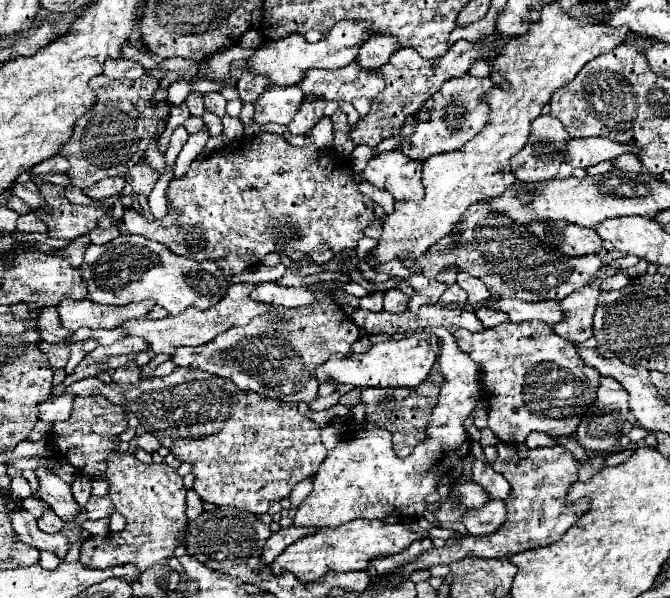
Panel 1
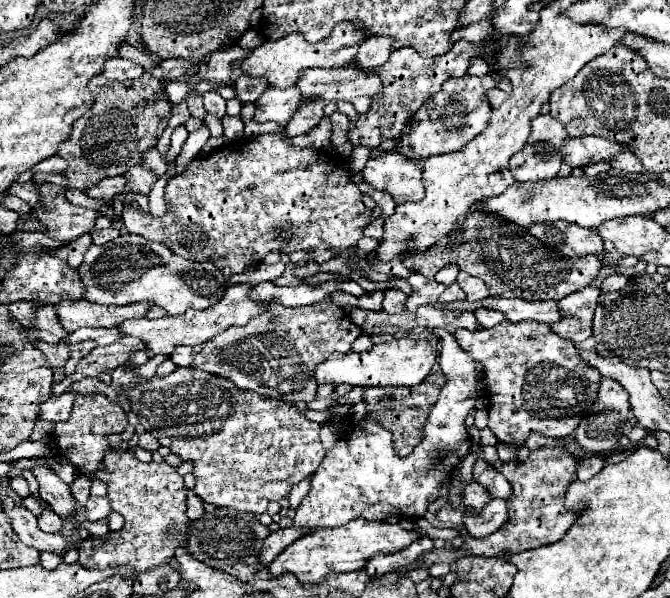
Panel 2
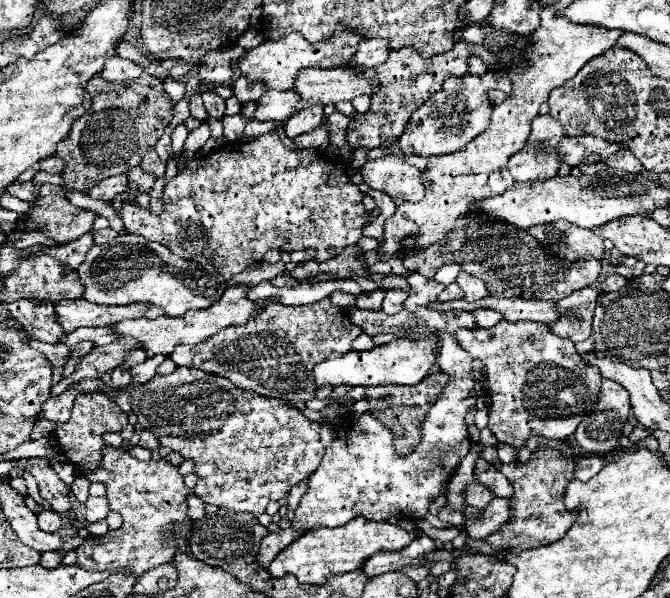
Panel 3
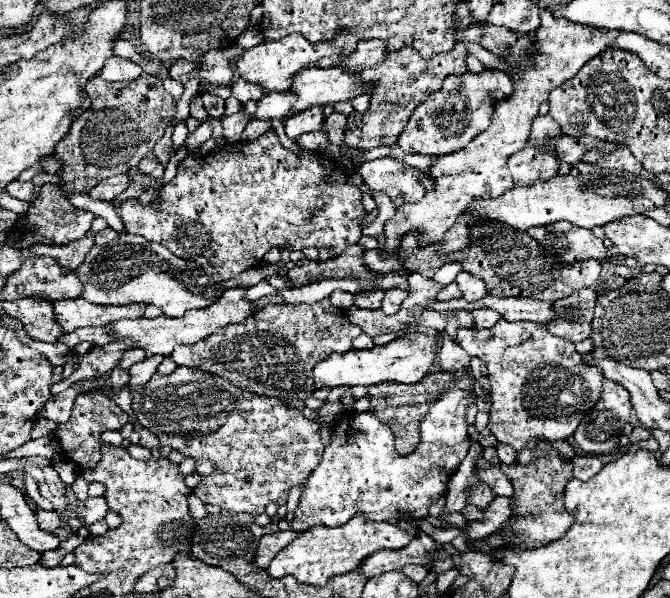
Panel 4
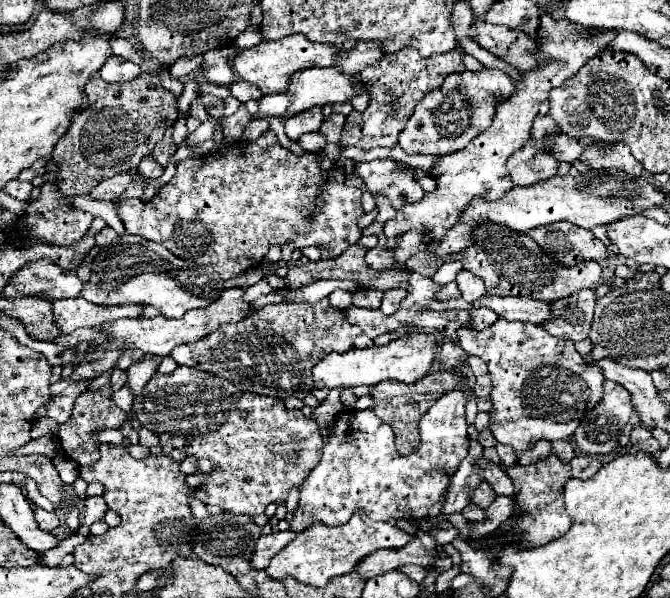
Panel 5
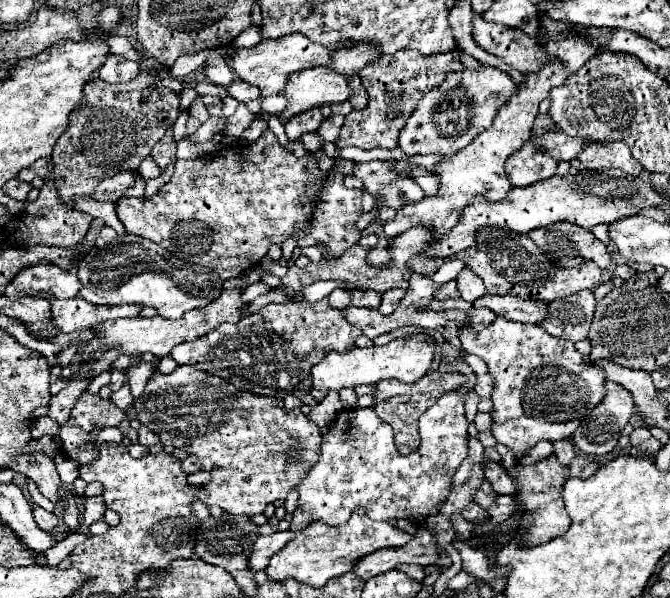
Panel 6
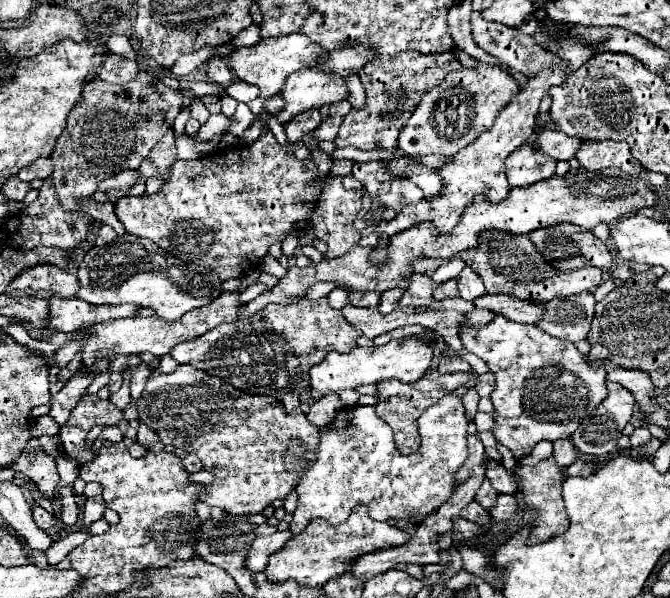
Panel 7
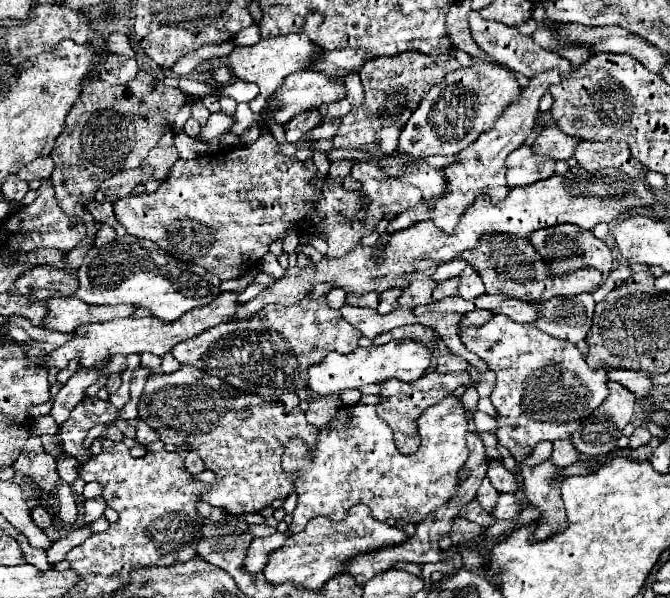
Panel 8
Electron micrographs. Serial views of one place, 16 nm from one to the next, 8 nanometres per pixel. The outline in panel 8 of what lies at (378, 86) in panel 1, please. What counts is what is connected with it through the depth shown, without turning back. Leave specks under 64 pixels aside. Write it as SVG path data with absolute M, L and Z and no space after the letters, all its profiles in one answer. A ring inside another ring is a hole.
M300 70L284 78L284 88L270 96L268 100L280 102L278 108L268 110L266 118L284 126L296 114L318 108L320 104L330 104L344 98L344 80L336 76L326 76L312 70Z

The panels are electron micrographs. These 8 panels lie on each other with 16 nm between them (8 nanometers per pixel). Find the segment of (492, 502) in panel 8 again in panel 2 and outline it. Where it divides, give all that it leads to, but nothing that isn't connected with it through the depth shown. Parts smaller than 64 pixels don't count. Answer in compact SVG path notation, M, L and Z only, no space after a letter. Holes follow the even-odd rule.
M476 482L466 484L464 490L462 490L462 494L464 494L464 504L472 506L476 510L484 508L492 500L492 496L488 496L488 490L480 488L480 484L476 484Z

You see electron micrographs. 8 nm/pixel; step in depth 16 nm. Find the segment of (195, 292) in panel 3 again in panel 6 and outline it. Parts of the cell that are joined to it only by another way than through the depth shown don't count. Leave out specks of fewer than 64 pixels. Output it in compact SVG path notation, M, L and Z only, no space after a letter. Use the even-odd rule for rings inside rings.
M132 234L118 236L104 248L94 246L88 250L78 266L78 278L82 282L78 296L90 304L150 306L166 320L176 320L188 310L208 306L222 294L222 280L212 268L182 262L152 240Z

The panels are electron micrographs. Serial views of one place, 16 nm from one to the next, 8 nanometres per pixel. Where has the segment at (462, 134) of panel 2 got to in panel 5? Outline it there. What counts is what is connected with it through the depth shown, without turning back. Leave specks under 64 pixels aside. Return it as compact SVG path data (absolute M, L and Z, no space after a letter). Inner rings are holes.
M484 66L478 72L464 70L458 74L448 74L444 84L428 92L426 100L416 106L416 112L408 118L406 128L400 132L398 144L406 154L454 154L466 148L480 132L492 124L496 108L514 92L514 80L496 68Z

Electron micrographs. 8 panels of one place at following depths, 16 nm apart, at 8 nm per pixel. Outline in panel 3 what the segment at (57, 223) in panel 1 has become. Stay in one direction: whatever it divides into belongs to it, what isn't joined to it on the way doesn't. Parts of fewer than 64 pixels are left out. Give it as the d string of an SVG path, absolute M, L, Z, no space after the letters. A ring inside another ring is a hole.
M44 184L40 186L40 198L30 206L22 220L36 224L36 232L46 238L58 244L68 244L90 232L94 218L94 212L72 206L60 186Z

